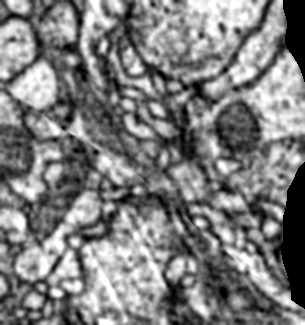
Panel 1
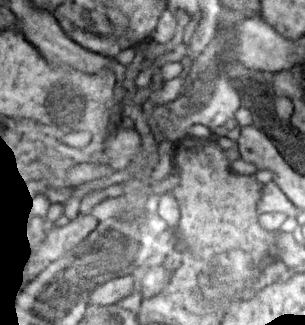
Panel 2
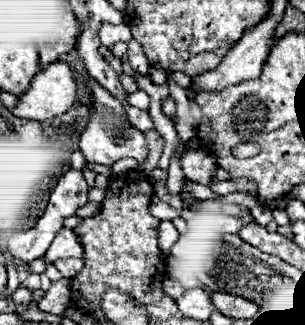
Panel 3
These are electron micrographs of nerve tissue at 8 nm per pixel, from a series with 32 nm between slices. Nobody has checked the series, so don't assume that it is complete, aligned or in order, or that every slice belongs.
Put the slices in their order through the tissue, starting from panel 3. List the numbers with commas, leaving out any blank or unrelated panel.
3, 2, 1

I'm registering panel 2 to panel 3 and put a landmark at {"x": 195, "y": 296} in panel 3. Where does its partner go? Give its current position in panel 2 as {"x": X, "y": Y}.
{"x": 152, "y": 273}

